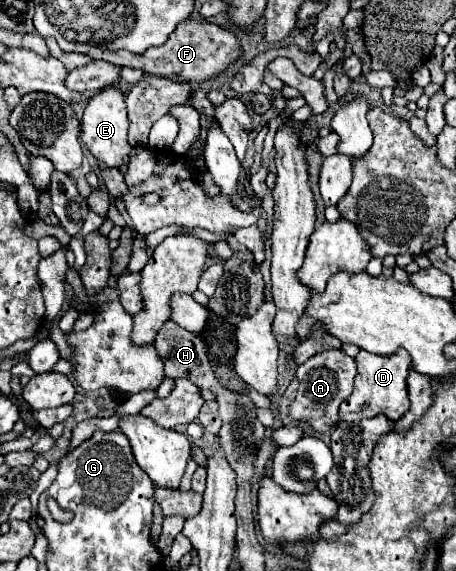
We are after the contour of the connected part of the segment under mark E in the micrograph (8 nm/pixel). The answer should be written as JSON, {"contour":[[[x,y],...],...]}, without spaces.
{"contour":[[[106,88],[94,98],[88,100],[88,106],[82,116],[82,142],[90,150],[90,154],[96,158],[96,162],[102,162],[106,168],[118,168],[124,160],[128,160],[132,146],[126,138],[128,132],[128,118],[126,118],[126,102],[124,94],[118,88]]]}

